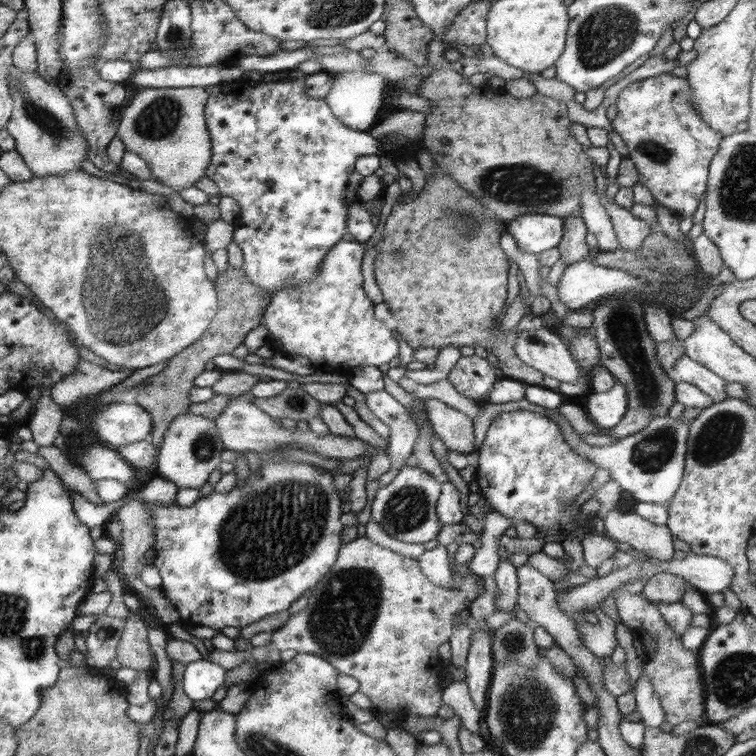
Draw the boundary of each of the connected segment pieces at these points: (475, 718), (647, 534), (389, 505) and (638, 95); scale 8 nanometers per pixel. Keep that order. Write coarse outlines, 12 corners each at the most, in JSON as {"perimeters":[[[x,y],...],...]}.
{"perimeters":[[[464,679],[442,690],[441,703],[478,734],[479,712],[471,704]],[[610,510],[603,532],[637,552],[667,562],[670,530],[638,514]],[[401,466],[375,490],[369,520],[411,544],[441,527],[440,485],[419,467]],[[669,72],[616,99],[638,183],[680,220],[723,137]]]}

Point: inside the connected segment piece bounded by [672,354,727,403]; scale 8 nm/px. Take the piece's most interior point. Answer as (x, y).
(685, 370)

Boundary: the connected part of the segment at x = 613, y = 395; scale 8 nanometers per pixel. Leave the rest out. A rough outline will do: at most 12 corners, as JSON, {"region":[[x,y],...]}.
{"region":[[624,386],[580,401],[601,430],[613,428],[628,408]]}

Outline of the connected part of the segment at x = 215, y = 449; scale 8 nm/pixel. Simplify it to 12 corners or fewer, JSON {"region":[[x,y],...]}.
{"region":[[185,411],[164,432],[156,474],[198,489],[219,464],[213,419]]}

